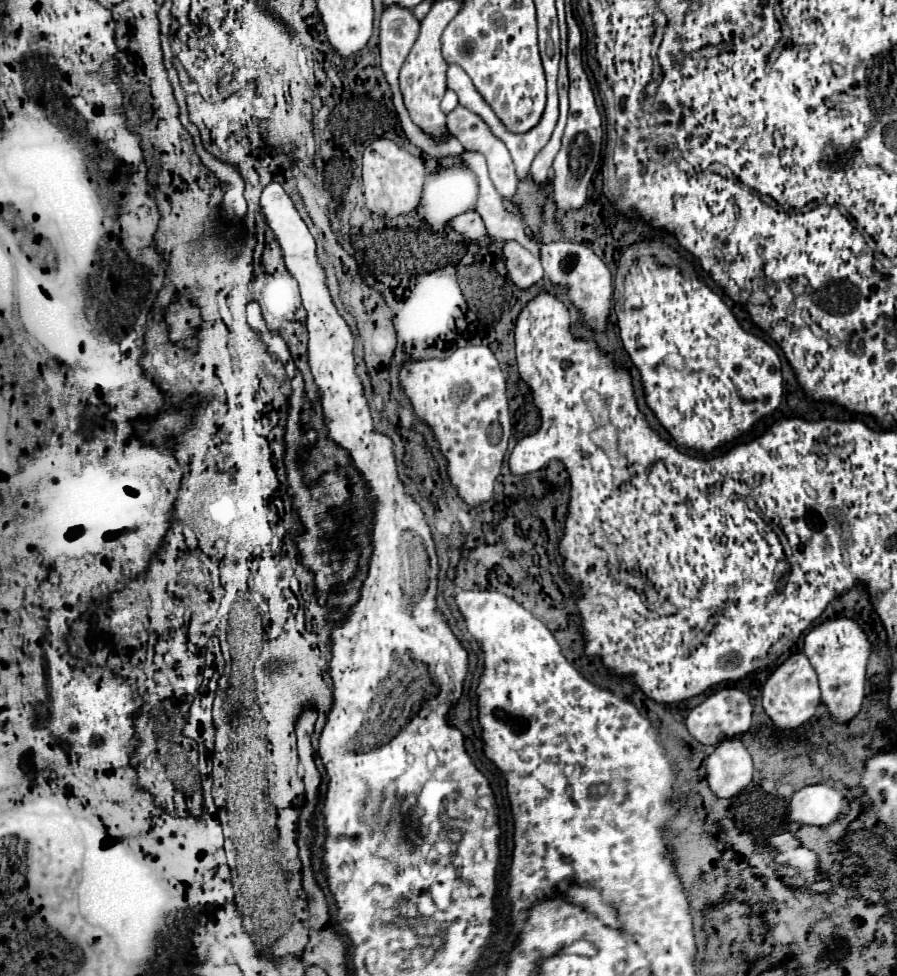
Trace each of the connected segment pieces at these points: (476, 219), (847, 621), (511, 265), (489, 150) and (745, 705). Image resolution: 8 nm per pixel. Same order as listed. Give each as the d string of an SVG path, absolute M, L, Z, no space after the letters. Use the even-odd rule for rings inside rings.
M458 216L458 218L454 218L450 222L450 226L454 230L458 230L466 240L480 242L482 246L488 246L490 244L490 238L486 234L486 228L484 228L480 216Z
M852 618L824 620L822 624L814 626L804 638L804 654L808 656L812 668L818 674L822 702L828 706L836 722L848 722L860 712L864 700L864 676L870 652L872 642L868 640L868 634Z
M518 242L504 244L504 258L506 258L506 268L510 274L510 280L520 288L532 286L544 274L540 260L536 256L532 256L526 248L522 248Z
M458 104L452 112L446 114L446 124L448 124L448 130L464 144L466 150L474 150L474 152L484 154L484 158L486 158L486 162L488 162L488 172L490 172L490 178L492 178L496 190L500 192L500 196L512 200L512 196L516 194L518 178L516 178L516 172L514 172L514 162L512 162L512 158L510 158L508 148L504 146L504 142L498 140L498 138L490 132L488 124L486 124L478 114L474 114L472 110L468 110L468 108L460 106L460 104Z
M722 688L708 696L702 704L698 704L686 718L688 732L700 742L700 744L712 744L716 746L724 738L734 738L744 734L750 728L752 722L752 704L750 698L738 690L738 688Z

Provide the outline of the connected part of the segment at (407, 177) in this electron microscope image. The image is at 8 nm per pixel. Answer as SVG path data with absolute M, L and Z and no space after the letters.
M378 138L366 150L362 158L362 176L364 176L364 196L366 206L374 214L382 214L386 218L394 218L398 214L408 214L418 208L422 184L428 174L424 160L402 150L394 140Z

